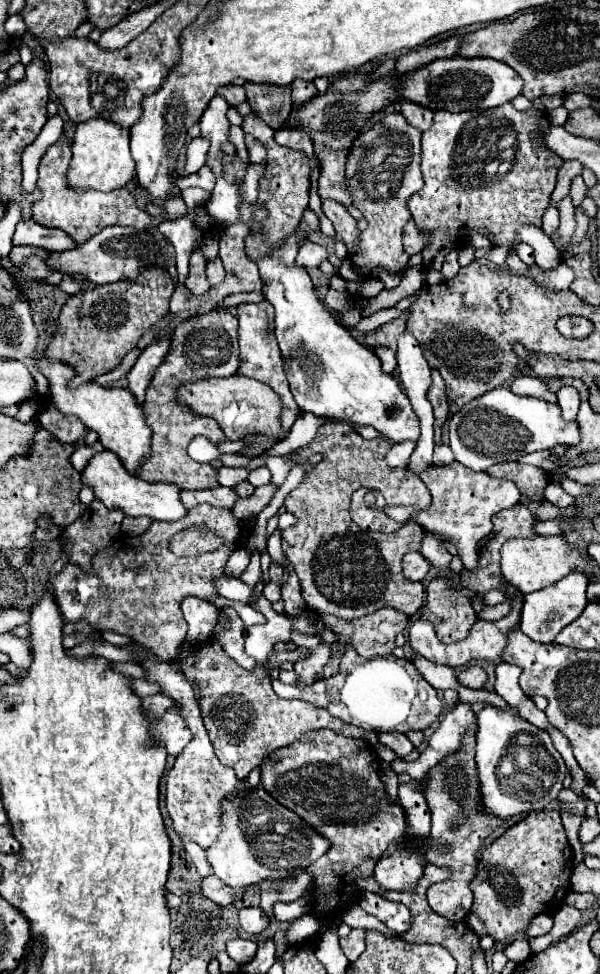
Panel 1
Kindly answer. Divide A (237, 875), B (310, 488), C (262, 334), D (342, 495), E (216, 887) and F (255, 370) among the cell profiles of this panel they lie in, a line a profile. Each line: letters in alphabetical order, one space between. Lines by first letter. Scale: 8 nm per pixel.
A
B D
C F
E

